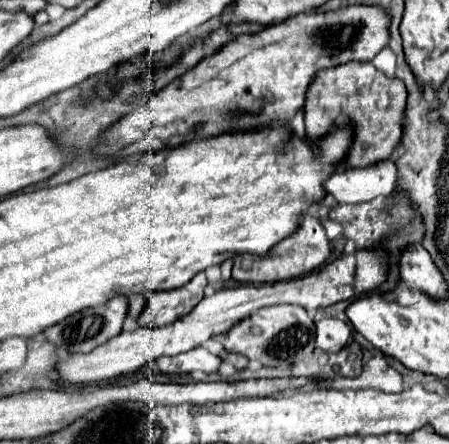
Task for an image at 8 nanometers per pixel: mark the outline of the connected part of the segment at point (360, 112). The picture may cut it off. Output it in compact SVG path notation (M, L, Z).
M348 63L318 73L306 93L304 117L306 139L310 145L326 137L338 123L348 119L352 125L352 145L346 153L348 167L374 165L390 159L402 137L402 111L406 109L406 87L400 79L388 79L372 63Z

